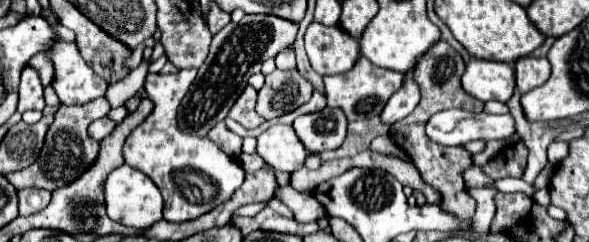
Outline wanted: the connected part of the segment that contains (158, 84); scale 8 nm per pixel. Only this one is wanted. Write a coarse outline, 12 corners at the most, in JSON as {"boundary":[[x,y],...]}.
{"boundary":[[196,71],[148,75],[154,109],[124,161],[156,183],[170,223],[198,219],[244,183],[234,157],[184,133]]}

